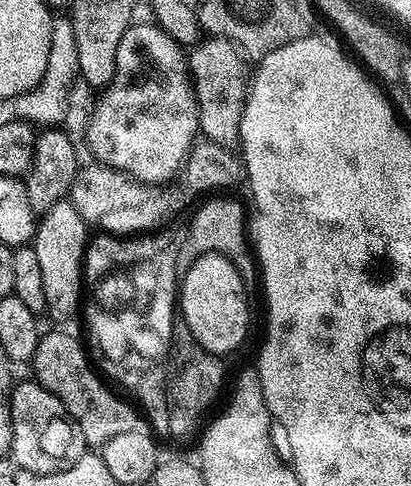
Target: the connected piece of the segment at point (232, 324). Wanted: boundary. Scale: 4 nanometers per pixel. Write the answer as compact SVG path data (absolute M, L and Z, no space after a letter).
M199 254L192 259L189 267L184 267L183 277L179 282L179 314L185 317L185 326L189 334L198 342L200 349L210 356L229 354L237 350L245 342L249 334L249 298L245 282L240 278L235 264L222 254Z

